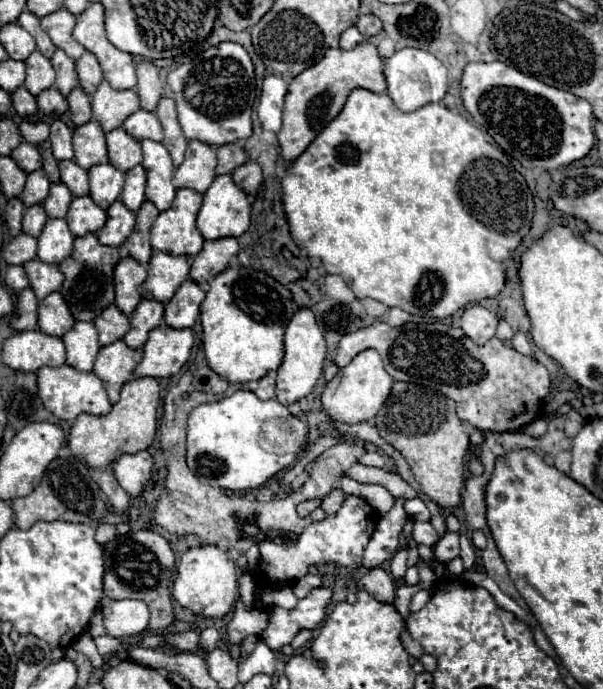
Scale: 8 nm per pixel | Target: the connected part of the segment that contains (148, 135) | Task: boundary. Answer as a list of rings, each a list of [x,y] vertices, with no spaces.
[[[139,109],[131,117],[127,117],[123,123],[123,129],[137,141],[143,141],[143,139],[161,141],[163,139],[163,127],[161,127],[157,115],[147,113],[143,109]]]

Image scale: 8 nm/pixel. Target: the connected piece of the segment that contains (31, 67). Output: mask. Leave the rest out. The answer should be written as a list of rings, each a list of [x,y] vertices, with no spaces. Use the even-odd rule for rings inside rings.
[[[39,51],[31,53],[31,57],[25,61],[27,65],[27,79],[25,87],[31,95],[39,95],[41,91],[49,89],[55,83],[55,69],[49,59],[45,59]]]

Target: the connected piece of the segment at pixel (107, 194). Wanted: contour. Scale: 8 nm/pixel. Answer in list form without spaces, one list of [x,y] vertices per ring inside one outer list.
[[[111,163],[95,165],[89,171],[89,185],[91,185],[89,197],[101,209],[107,209],[113,201],[119,199],[119,195],[123,191],[123,183],[125,183],[123,173],[119,169],[115,169]]]

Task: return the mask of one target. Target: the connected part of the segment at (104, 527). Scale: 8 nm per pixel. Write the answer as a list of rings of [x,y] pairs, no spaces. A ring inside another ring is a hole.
[[[99,523],[97,525],[97,537],[95,537],[99,543],[107,543],[111,539],[115,539],[115,527],[113,525],[107,525],[107,523]]]

